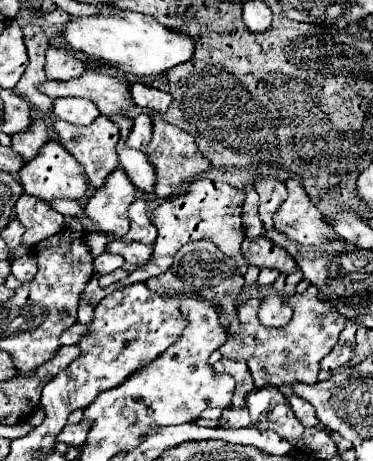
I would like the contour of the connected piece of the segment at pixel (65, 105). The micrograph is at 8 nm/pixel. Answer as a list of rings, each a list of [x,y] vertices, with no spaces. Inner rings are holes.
[[[63,97],[55,99],[55,115],[73,125],[89,125],[99,115],[99,109],[87,99]]]

